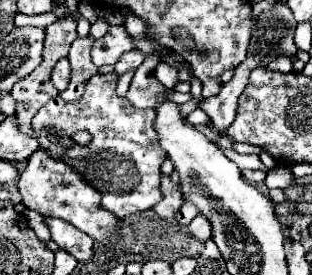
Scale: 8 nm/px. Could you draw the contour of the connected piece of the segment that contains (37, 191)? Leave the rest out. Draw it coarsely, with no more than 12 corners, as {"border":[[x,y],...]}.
{"border":[[44,147],[18,191],[28,209],[110,241],[118,219],[98,191]]}

